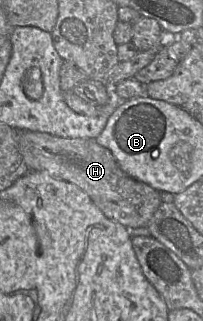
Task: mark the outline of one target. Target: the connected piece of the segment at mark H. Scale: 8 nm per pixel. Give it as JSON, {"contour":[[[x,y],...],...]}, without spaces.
{"contour":[[[18,130],[18,145],[29,171],[44,171],[77,185],[107,218],[128,229],[146,227],[163,202],[158,190],[126,174],[112,152],[94,138],[63,138],[45,132]]]}

